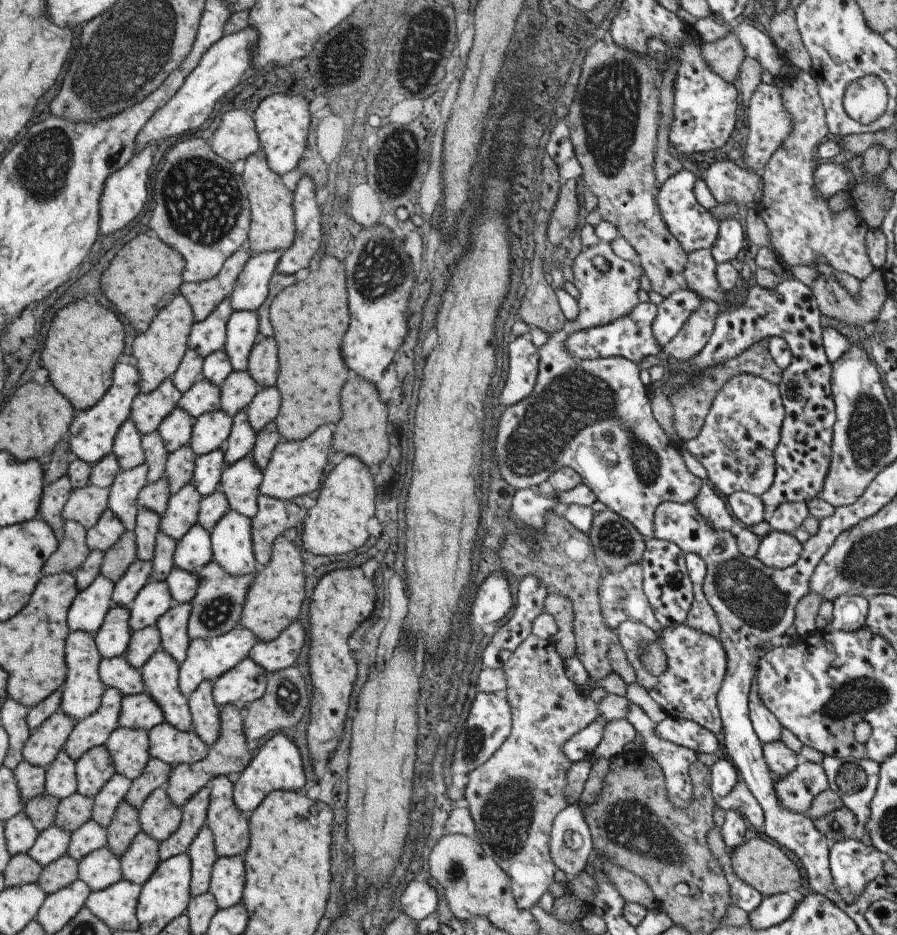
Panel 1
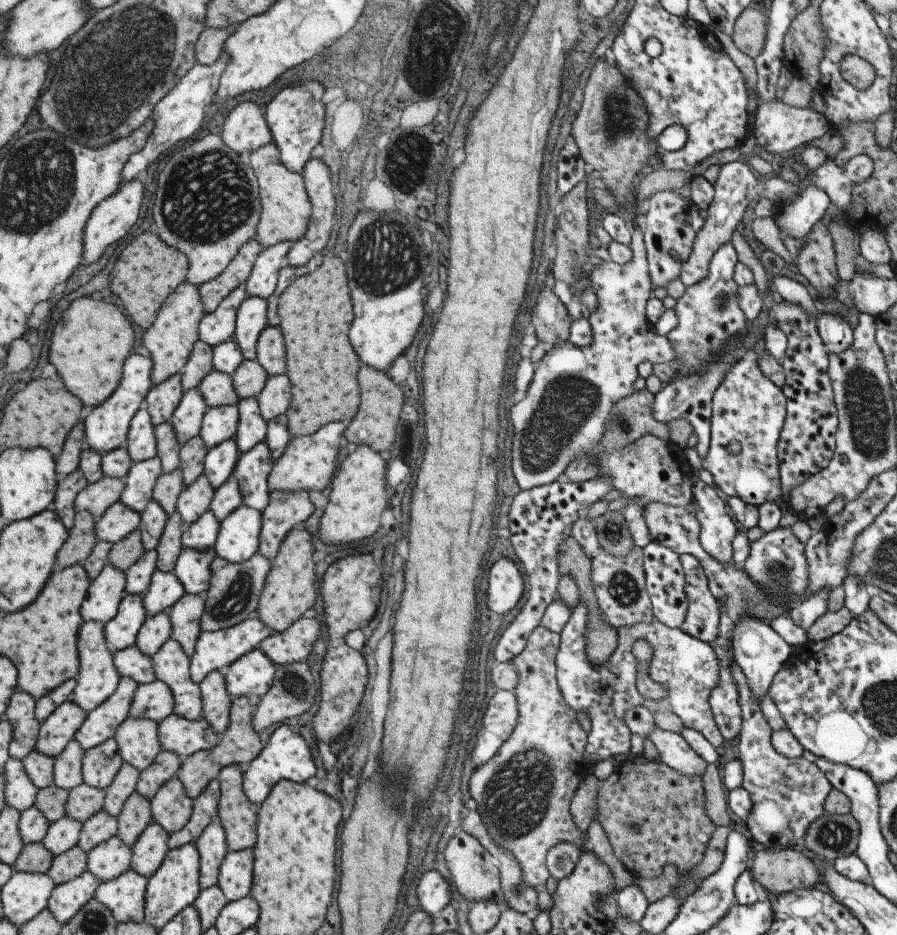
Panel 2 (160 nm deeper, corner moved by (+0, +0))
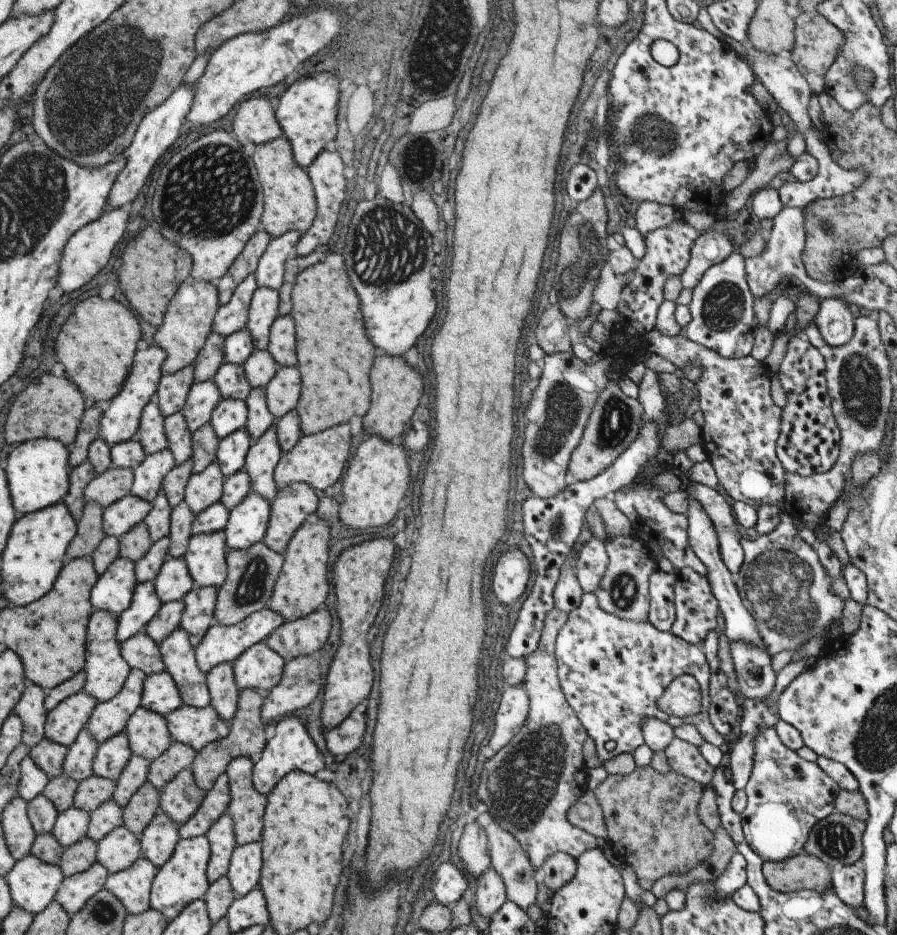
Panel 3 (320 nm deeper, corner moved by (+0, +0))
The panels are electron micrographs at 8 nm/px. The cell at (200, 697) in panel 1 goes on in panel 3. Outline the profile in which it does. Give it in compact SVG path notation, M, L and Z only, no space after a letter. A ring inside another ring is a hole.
M223 662L212 667L205 674L205 684L209 694L209 706L215 714L230 722L236 710L239 689L233 682L232 664Z

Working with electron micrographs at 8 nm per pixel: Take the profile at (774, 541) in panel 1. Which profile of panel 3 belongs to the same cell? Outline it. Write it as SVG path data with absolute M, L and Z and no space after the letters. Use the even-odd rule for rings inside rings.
M780 510L779 524L769 534L759 535L754 540L739 536L744 558L743 564L734 575L733 582L739 598L743 600L743 606L747 608L747 612L755 618L755 624L759 626L759 636L763 636L763 644L767 646L766 654L770 658L779 656L779 652L795 653L801 644L809 638L815 638L816 633L823 636L826 642L836 638L840 633L843 603L829 590L833 578L829 578L823 566L819 564L814 546L808 546L801 540L795 530L794 521L795 519L791 518L785 510Z

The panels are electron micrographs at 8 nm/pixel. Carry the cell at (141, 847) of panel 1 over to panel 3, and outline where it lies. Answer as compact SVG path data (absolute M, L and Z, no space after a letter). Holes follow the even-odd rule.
M157 812L139 838L140 856L155 868L161 867L169 860L177 840L180 840L178 828L165 814Z

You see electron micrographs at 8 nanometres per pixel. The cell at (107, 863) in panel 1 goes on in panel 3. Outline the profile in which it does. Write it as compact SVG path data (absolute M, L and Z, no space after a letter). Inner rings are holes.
M119 826L97 842L95 854L96 862L107 870L107 874L125 870L140 857L139 839Z

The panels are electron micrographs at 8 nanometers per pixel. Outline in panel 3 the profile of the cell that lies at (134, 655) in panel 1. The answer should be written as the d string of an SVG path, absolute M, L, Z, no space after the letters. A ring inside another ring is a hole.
M180 600L162 603L159 610L144 627L144 632L155 642L161 643L171 632L179 627L183 602Z

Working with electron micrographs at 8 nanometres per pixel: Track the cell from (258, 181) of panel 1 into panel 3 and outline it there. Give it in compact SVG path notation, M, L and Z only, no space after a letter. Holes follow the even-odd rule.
M280 135L274 140L255 145L253 164L262 189L260 227L264 232L272 239L293 230L301 234L307 231L315 219L315 196L305 169L297 165L291 156L289 142Z

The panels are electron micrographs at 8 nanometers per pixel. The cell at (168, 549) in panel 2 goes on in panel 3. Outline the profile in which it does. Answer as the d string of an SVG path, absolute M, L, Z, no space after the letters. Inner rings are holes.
M183 501L170 510L167 557L181 558L184 556L188 541L193 536L191 534L193 518L195 516L191 514L191 510Z

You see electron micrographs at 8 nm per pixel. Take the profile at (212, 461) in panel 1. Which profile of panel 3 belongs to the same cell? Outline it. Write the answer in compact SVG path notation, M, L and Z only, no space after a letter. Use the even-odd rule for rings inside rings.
M243 428L220 440L215 452L215 464L224 478L243 469L245 454L251 442Z

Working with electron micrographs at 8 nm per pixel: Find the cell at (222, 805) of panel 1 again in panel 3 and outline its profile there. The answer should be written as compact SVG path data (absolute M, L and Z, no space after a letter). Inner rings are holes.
M238 757L225 768L229 788L229 804L225 813L231 816L236 846L260 841L262 815L265 811L266 796L255 792L251 786L251 760Z

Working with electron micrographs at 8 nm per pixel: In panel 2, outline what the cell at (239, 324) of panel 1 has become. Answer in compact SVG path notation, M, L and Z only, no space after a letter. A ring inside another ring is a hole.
M249 295L237 307L233 340L239 345L243 359L256 358L259 333L267 326L266 299Z

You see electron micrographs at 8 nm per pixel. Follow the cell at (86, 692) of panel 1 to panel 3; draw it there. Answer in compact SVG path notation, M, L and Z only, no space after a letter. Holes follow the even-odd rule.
M105 610L93 611L89 616L84 643L84 684L82 691L98 702L111 700L121 690L123 682L129 674L127 662L121 658L120 644L115 640L116 620Z

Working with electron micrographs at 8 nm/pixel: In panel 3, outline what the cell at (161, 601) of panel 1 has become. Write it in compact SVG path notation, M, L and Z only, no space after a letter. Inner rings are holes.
M167 557L152 584L161 603L180 600L194 587L182 557Z

